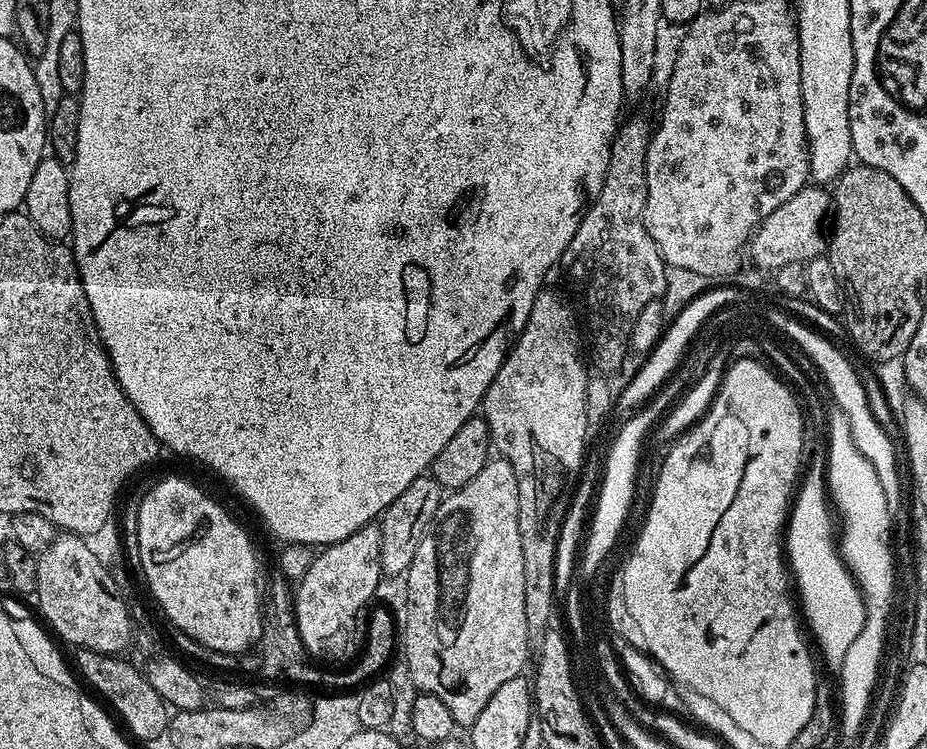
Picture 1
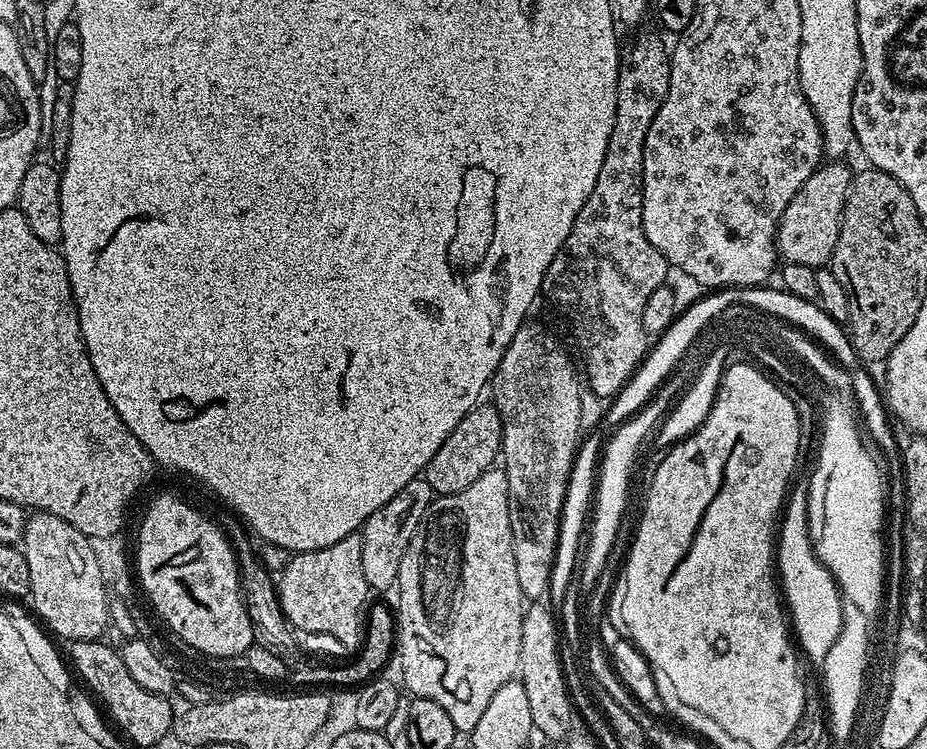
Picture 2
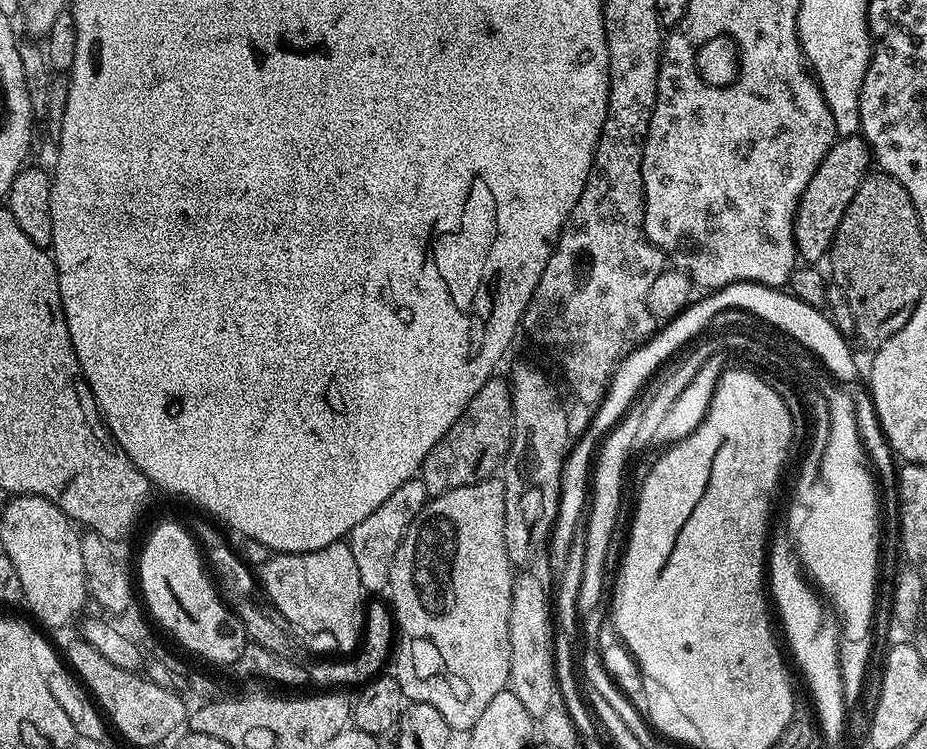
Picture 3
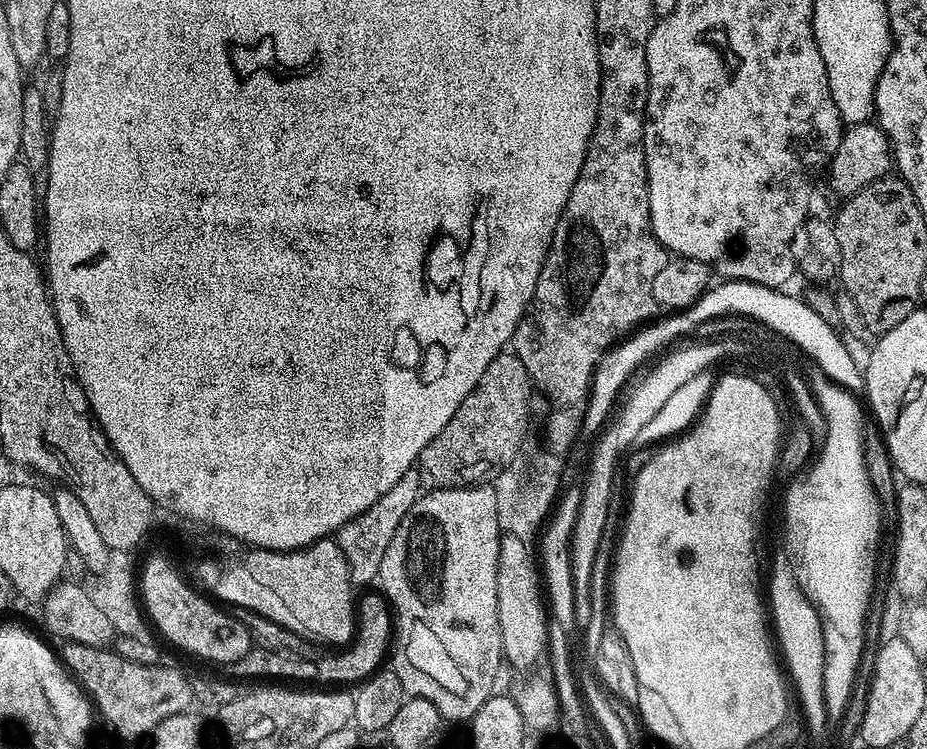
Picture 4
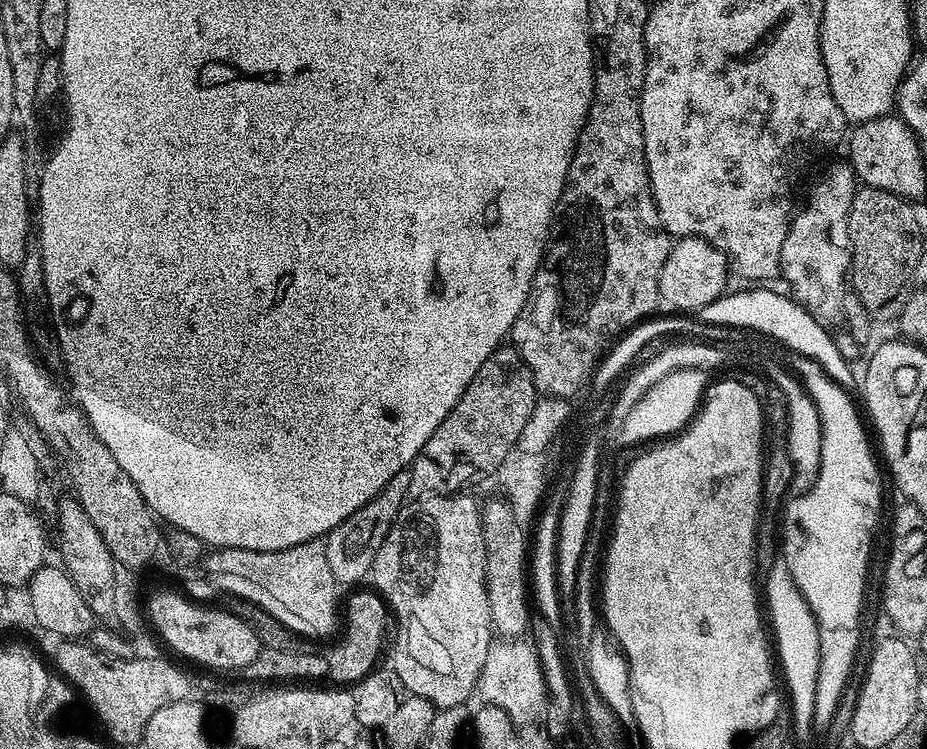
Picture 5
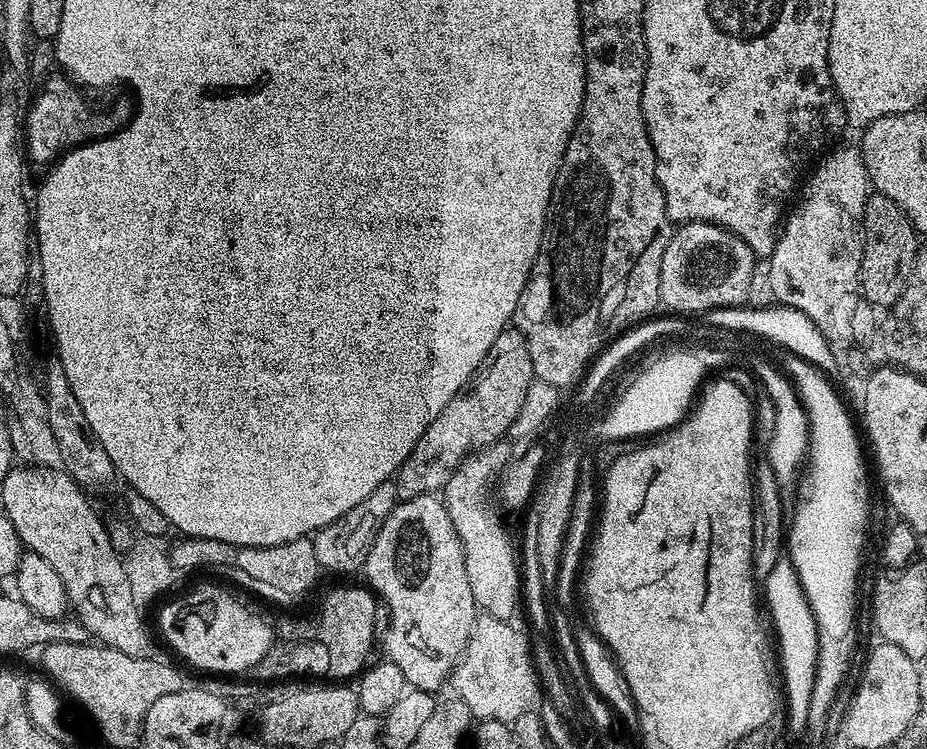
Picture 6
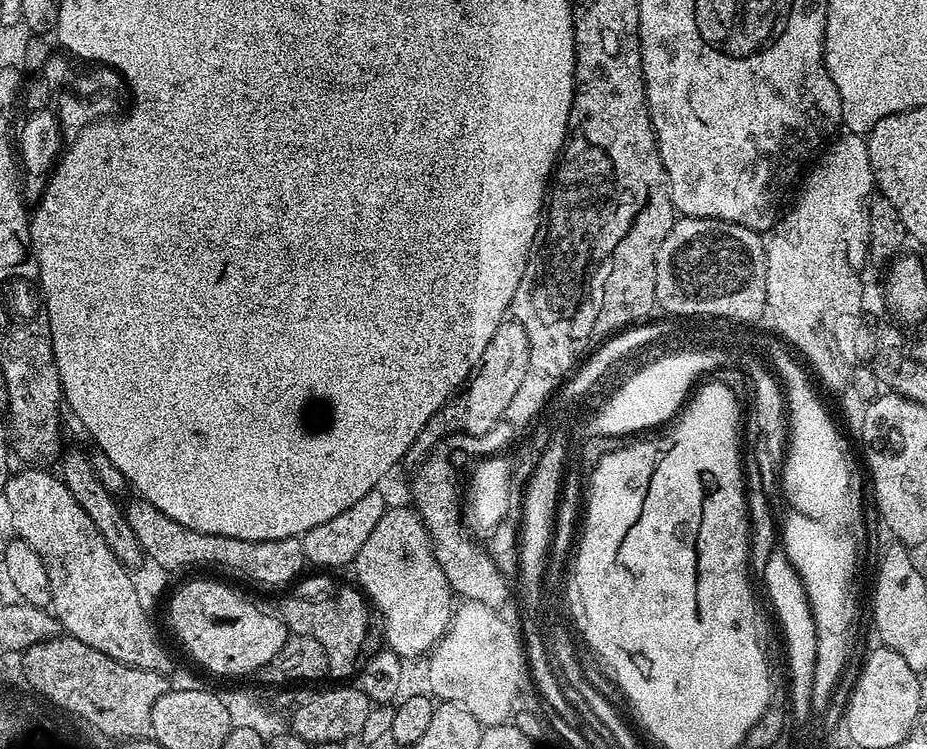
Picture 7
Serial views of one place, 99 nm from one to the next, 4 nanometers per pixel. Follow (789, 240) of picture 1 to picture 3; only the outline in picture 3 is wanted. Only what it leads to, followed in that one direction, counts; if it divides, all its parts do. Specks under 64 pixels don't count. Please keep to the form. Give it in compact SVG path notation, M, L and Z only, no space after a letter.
M863 135L840 136L836 143L822 158L818 170L814 170L814 178L806 186L802 198L796 207L796 221L792 229L796 239L796 251L805 261L818 262L829 255L830 248L827 243L816 244L816 240L831 241L836 228L842 222L842 214L846 214L846 206L854 198L858 186L869 175L874 157Z

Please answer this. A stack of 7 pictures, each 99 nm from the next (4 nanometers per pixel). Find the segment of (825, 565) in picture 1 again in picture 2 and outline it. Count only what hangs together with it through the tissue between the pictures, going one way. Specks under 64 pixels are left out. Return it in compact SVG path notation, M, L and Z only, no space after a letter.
M793 487L787 497L782 509L782 519L778 524L778 539L774 544L774 563L778 569L778 584L782 589L783 599L786 601L786 612L790 617L795 639L798 641L802 652L802 647L804 647L803 655L808 658L811 655L823 655L826 646L832 644L832 639L836 636L836 630L839 627L839 607L843 601L840 595L840 587L836 585L836 580L830 574L830 570L826 570L824 563L816 556L816 550L812 546L812 539L808 533L807 487Z

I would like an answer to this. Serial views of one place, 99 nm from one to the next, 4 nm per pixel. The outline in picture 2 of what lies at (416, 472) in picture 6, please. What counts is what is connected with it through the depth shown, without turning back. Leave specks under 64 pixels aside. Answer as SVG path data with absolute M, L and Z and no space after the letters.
M477 404L468 411L466 418L462 418L462 422L458 422L458 426L454 426L454 430L450 430L450 438L442 442L438 454L434 454L434 458L430 458L430 462L424 468L423 479L430 482L436 496L449 496L466 490L468 481L474 482L475 476L479 476L480 469L491 467L496 462L492 453L496 453L496 444L502 435L504 423L495 404Z

